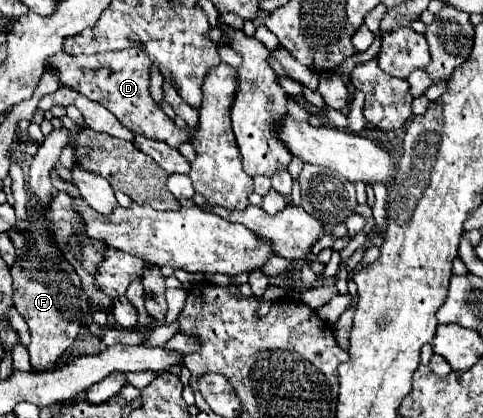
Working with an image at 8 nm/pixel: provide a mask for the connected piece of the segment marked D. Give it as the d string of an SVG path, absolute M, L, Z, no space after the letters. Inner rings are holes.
M125 49L125 51L109 51L99 55L69 55L61 51L59 55L53 55L49 59L49 67L53 67L59 73L63 85L81 91L81 95L85 95L87 99L93 99L103 107L107 107L129 131L165 141L175 149L189 139L187 129L177 127L165 115L165 111L153 101L149 93L151 59L143 55L143 51Z

